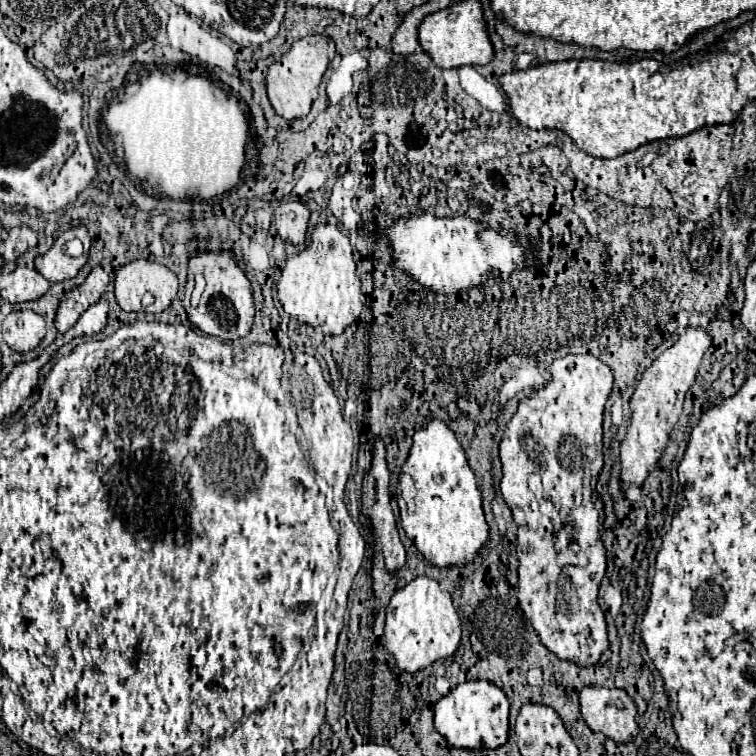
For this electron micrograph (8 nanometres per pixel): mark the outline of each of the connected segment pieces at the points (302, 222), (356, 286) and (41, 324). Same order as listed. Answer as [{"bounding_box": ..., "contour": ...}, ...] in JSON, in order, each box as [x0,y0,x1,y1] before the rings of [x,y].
[{"bounding_box":[275,202,309,246],"contour":[[[281,202],[275,208],[275,228],[285,242],[301,246],[307,234],[309,210],[301,202]]]},{"bounding_box":[277,224,361,336],"contour":[[[319,224],[313,232],[311,244],[297,256],[289,258],[281,280],[277,282],[277,294],[283,310],[313,330],[339,336],[361,314],[361,284],[355,272],[353,248],[349,238],[335,224]]]},{"bounding_box":[3,310,45,352],"contour":[[[33,310],[11,312],[3,320],[3,338],[11,350],[29,352],[45,338],[45,320]]]}]

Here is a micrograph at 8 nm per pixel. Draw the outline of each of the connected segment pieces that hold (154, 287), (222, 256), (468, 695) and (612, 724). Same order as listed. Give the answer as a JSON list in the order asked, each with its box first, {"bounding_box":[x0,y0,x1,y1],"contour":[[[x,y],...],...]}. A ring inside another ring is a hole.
[{"bounding_box":[115,260,177,314],"contour":[[[149,260],[129,262],[115,276],[115,298],[125,312],[143,312],[141,296],[151,292],[155,304],[149,306],[147,312],[159,314],[171,306],[177,298],[177,290],[177,276],[169,268]]]},{"bounding_box":[183,252,255,340],"contour":[[[203,252],[203,254],[197,254],[189,260],[189,276],[187,276],[185,294],[183,294],[183,306],[185,306],[187,318],[193,326],[197,326],[201,332],[217,336],[221,340],[243,338],[249,334],[249,330],[253,326],[255,304],[253,304],[251,282],[243,274],[243,270],[235,264],[231,252]],[[195,274],[203,274],[207,280],[207,286],[205,286],[199,306],[191,308],[189,298],[193,292]]]},{"bounding_box":[435,680,509,750],"contour":[[[487,680],[465,682],[453,688],[435,704],[435,728],[455,748],[481,750],[499,748],[509,738],[509,702],[503,690],[491,686]]]},{"bounding_box":[579,686,639,744],"contour":[[[587,686],[581,690],[579,698],[583,720],[593,732],[601,732],[619,744],[627,744],[639,734],[637,706],[625,690]],[[615,698],[623,700],[623,710],[609,706],[609,702]]]}]

